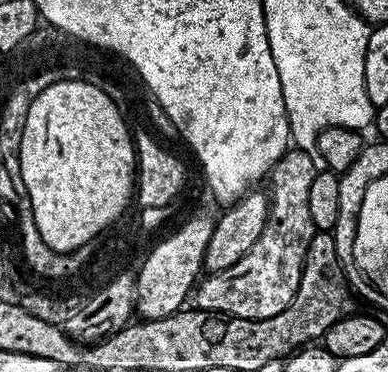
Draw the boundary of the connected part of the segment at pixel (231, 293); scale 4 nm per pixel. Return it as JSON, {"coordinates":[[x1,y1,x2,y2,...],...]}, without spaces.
{"coordinates":[[299,150,285,152,284,157,272,167,268,217,258,242,254,242,251,250,238,258,234,266,205,275,199,281,194,292,195,307,199,311,261,320,274,318,274,314,282,314,282,310,290,306,300,285,300,277,304,274,306,246,310,246,314,231,310,218,309,191,317,171,318,164,313,153]]}

